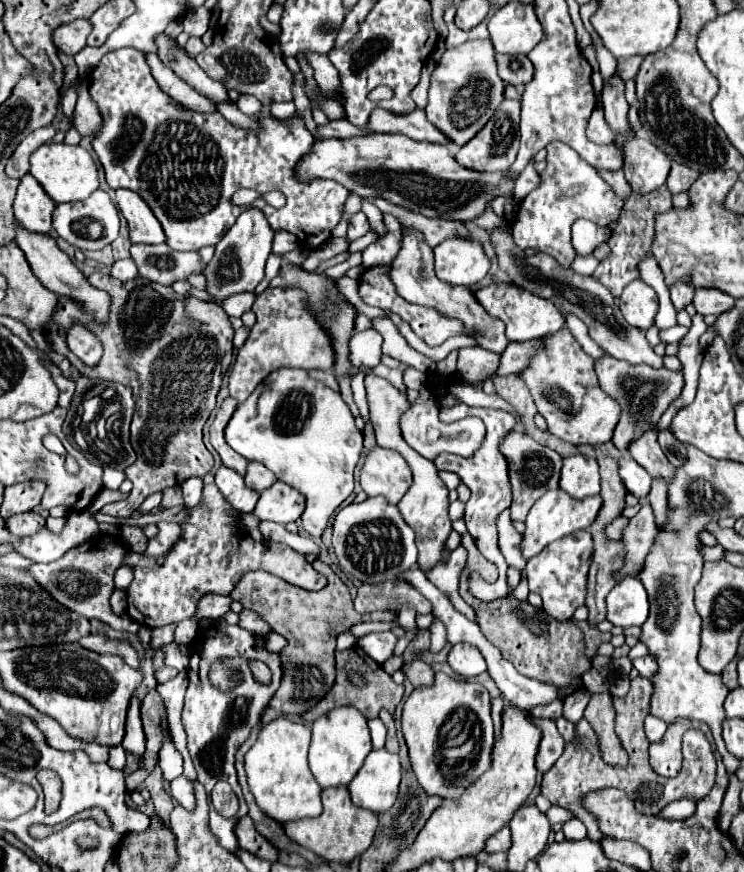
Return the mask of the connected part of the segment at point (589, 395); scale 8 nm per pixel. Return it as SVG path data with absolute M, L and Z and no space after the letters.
M560 329L546 337L544 351L522 371L522 379L552 435L574 445L602 445L612 439L612 431L620 417L620 405L600 389L594 359L582 351L568 329Z

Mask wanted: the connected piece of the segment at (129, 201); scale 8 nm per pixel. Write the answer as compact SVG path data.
M118 189L116 205L128 221L130 243L158 245L166 241L166 235L158 225L158 219L150 211L150 207L142 201L140 195L134 195L134 191L128 191L128 189Z

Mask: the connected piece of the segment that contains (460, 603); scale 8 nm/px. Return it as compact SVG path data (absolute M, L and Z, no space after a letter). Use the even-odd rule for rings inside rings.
M459 545L457 549L454 549L450 553L450 559L448 559L448 565L444 565L444 569L432 569L428 573L428 579L438 587L442 589L442 593L448 595L450 603L462 611L466 617L470 617L472 621L476 621L476 613L474 609L470 609L464 599L458 595L458 579L460 579L460 573L464 569L464 563L466 563L467 551L462 545Z

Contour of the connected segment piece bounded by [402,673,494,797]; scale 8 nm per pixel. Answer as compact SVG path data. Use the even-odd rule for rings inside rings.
M436 673L434 677L434 685L430 687L422 687L422 689L414 689L412 695L406 699L404 709L402 709L402 733L410 751L410 763L412 769L418 777L418 783L424 787L426 793L430 795L440 795L440 797L458 797L458 793L462 791L462 787L466 787L468 783L472 783L474 779L478 779L490 767L490 755L492 743L494 743L494 725L492 725L492 717L490 717L490 695L488 691L476 683L476 681L458 681L448 677L446 673ZM458 707L464 707L468 711L474 711L474 715L480 721L482 727L482 741L488 741L488 745L480 745L474 763L470 767L470 771L466 771L458 781L448 781L436 761L436 753L438 753L438 731L442 727L442 723L450 717L450 713Z

